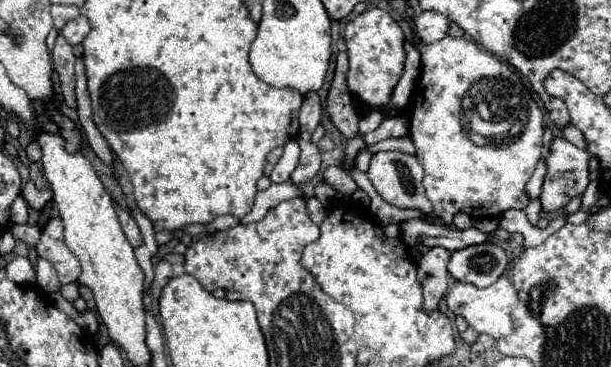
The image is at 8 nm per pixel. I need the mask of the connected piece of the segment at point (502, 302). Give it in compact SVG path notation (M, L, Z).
M501 276L495 284L491 284L487 288L477 288L473 284L455 282L451 286L449 294L445 296L445 300L447 300L449 312L453 312L455 316L463 316L467 320L467 324L471 328L475 328L479 334L489 334L493 338L501 338L501 336L507 336L513 332L509 312L517 304L517 292L507 276Z

